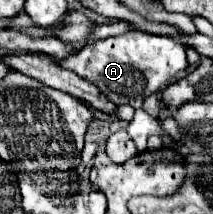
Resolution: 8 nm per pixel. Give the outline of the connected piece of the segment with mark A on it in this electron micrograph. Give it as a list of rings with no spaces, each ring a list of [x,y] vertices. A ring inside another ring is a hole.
[[[130,30],[120,36],[98,40],[96,44],[84,46],[80,52],[62,60],[48,56],[44,52],[34,52],[34,54],[38,58],[50,58],[60,68],[72,70],[80,78],[92,82],[114,104],[130,104],[132,108],[140,108],[146,96],[160,92],[172,76],[186,70],[188,66],[186,48],[176,38],[156,36],[142,30]]]

